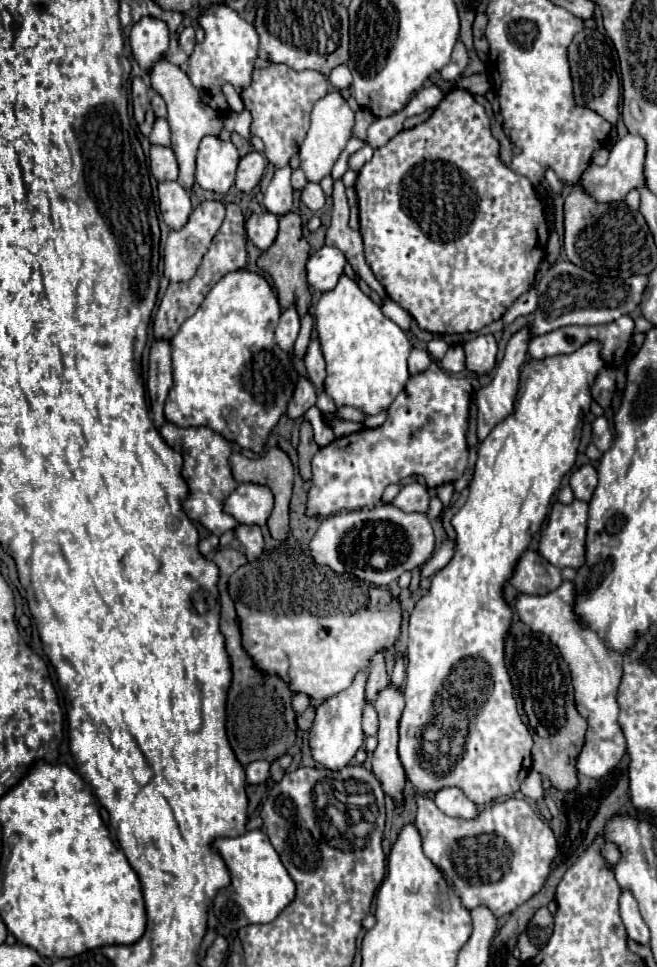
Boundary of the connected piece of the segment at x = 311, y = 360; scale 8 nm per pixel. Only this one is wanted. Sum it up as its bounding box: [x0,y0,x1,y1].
[305,340,325,394]

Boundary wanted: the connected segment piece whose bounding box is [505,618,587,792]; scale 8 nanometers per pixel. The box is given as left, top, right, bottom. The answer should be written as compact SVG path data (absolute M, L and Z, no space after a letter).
M517 618L513 620L505 642L505 662L513 680L513 692L517 696L521 718L535 740L533 770L547 776L551 786L561 792L575 790L579 784L575 762L585 744L587 722L575 708L569 666L565 664L559 648L551 644L545 634L533 632Z

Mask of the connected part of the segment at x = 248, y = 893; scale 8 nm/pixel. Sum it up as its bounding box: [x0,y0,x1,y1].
[213,830,295,924]

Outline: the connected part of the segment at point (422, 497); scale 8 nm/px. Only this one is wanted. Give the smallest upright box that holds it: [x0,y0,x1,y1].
[393,482,429,514]

